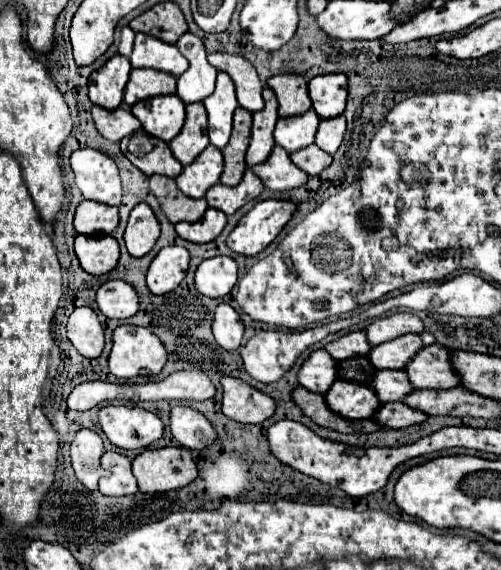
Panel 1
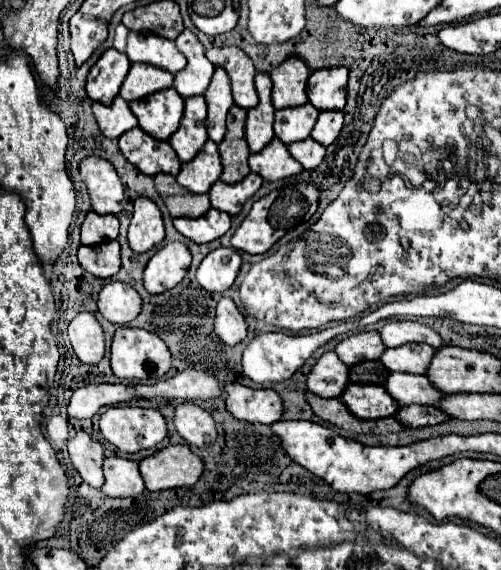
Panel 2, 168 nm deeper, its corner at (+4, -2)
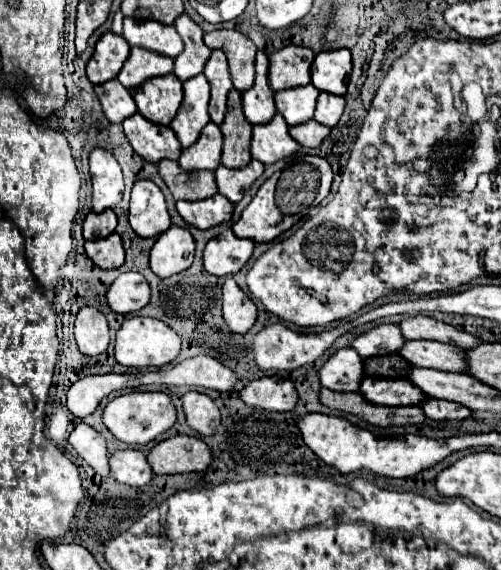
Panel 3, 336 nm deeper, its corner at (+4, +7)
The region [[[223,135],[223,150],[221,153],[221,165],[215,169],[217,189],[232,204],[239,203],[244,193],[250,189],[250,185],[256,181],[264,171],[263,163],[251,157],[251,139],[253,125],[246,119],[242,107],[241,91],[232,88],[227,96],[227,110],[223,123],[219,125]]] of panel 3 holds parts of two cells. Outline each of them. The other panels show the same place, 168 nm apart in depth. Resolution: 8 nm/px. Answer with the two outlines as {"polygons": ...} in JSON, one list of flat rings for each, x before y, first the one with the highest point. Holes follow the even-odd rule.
{"polygons":[[[236,88,228,93,227,110,219,127,223,135,221,165,229,169,246,167,252,160,253,125,244,116,241,91]],[[253,158,246,167,240,169,229,169,220,165,215,169,217,189,232,204,239,203,244,193,251,188,250,185,262,175,264,167,263,163]]]}

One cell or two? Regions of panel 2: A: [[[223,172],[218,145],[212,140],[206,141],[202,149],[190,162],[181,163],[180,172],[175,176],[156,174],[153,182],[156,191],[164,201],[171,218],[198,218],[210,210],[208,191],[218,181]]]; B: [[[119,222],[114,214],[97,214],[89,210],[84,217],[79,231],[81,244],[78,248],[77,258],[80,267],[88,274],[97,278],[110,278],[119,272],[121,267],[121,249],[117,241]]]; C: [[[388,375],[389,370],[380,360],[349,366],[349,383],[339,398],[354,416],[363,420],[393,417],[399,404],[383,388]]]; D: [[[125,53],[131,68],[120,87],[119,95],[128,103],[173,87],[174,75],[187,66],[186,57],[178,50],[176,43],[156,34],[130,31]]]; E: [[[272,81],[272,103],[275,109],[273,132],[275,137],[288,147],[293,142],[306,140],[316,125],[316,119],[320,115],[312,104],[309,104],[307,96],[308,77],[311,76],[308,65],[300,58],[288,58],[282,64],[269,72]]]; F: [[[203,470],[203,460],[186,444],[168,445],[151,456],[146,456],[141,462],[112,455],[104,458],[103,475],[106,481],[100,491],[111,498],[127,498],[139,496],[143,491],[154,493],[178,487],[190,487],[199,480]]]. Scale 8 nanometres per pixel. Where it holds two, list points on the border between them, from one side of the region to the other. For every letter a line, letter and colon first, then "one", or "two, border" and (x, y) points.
A: two, border (175, 177), (185, 189), (195, 193), (206, 193)
B: two, border (116, 241), (109, 240), (91, 245), (82, 245)
C: two, border (349, 383), (364, 384), (371, 382), (382, 385)
D: two, border (131, 63), (149, 63), (161, 67), (173, 75)
E: two, border (308, 103), (295, 107), (284, 107), (275, 111)
F: two, border (139, 462), (138, 470), (145, 490)

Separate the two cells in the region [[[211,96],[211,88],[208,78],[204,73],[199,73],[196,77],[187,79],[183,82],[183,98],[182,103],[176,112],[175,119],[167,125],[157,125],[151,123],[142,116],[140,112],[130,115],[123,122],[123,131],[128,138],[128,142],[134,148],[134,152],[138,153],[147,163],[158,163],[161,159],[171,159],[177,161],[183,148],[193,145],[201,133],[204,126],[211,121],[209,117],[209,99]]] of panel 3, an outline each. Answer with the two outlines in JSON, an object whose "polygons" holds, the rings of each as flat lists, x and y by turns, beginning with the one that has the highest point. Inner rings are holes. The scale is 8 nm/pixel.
{"polygons":[[[199,73,196,77,183,82,182,103,176,112,175,119,169,124,182,148,193,145,204,126,211,121,210,96,211,88,204,73]],[[140,112,130,115,123,122,123,131,128,142,147,163,158,163,161,159,177,161,182,152,174,130,167,125,151,123]]]}

